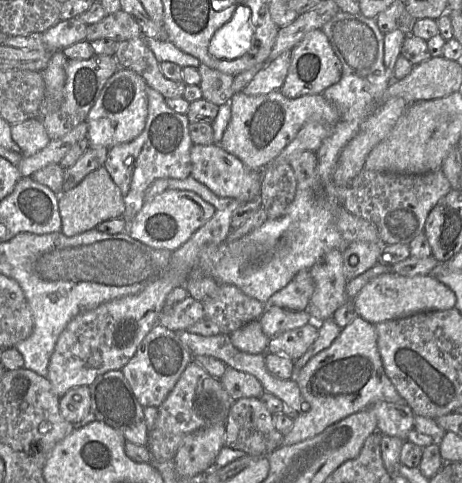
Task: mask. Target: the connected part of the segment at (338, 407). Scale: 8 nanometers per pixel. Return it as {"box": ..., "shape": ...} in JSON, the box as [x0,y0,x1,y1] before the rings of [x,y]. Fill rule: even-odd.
{"box":[282,315,406,445],"shape":[[[358,315],[342,328],[328,348],[298,368],[294,379],[305,405],[290,430],[284,434],[282,445],[293,445],[312,438],[328,426],[379,401],[406,404],[384,372],[375,325]]]}

